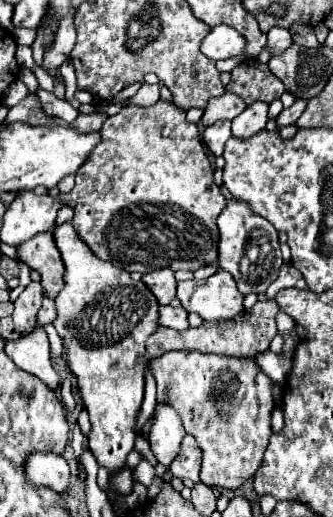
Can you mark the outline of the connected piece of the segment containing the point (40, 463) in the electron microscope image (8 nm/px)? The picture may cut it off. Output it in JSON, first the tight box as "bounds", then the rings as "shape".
{"bounds":[25,453,71,493],"shape":[[[33,453],[27,459],[25,471],[33,485],[43,485],[57,493],[69,493],[69,489],[71,489],[69,465],[61,455]]]}

